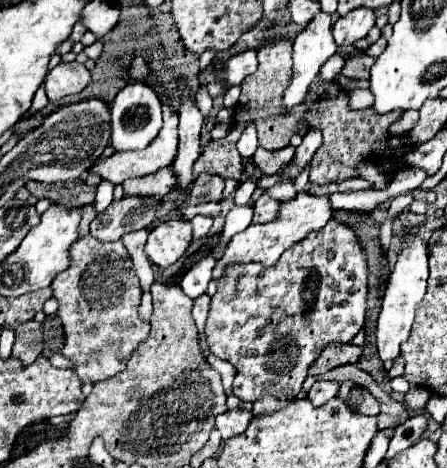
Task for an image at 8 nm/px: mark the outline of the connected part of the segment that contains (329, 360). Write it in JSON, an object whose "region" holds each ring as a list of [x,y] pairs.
{"region":[[[330,343],[322,353],[320,357],[312,363],[308,375],[322,375],[338,365],[344,365],[344,363],[356,363],[358,357],[362,353],[362,347],[356,347],[356,345],[342,345],[342,343]]]}

